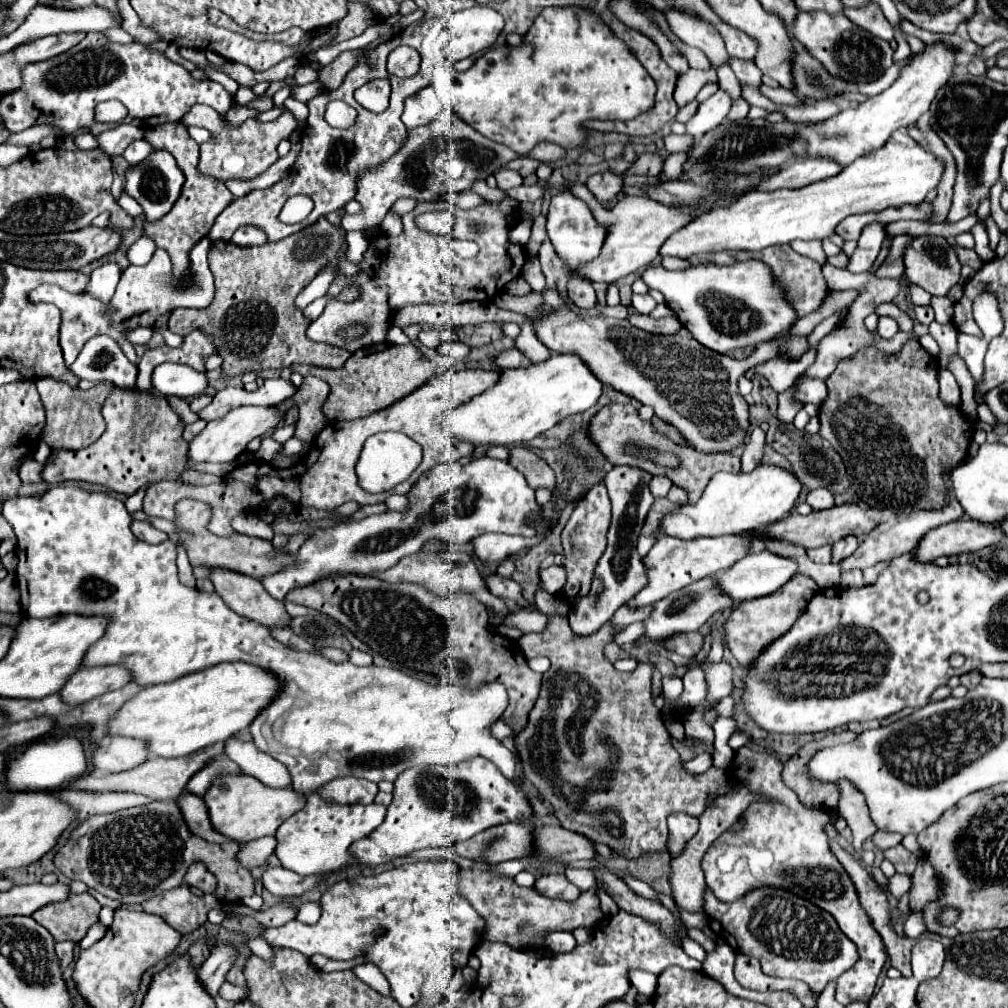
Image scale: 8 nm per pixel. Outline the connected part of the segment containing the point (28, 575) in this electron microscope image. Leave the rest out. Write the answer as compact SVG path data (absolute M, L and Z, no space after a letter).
M67 482L67 484L51 488L41 498L19 498L19 496L9 498L3 504L3 516L11 524L15 536L17 536L17 550L15 552L17 552L17 558L19 558L19 566L17 566L15 574L17 574L17 582L19 582L19 588L21 588L23 616L27 616L27 618L53 618L53 616L63 616L63 614L87 614L87 616L89 614L105 614L105 616L109 616L109 626L107 626L105 636L97 644L93 644L93 648L89 648L89 652L85 654L83 666L121 664L121 666L127 666L133 672L135 682L141 682L143 686L153 686L153 684L161 684L161 682L173 682L173 680L177 680L177 678L181 678L185 674L191 674L191 672L197 672L197 670L205 670L205 668L221 664L221 662L237 662L237 660L243 660L243 662L249 662L249 664L257 664L257 666L277 674L283 680L283 690L251 722L249 732L253 734L253 742L255 742L255 746L261 752L265 752L271 758L279 760L289 770L291 780L293 780L293 788L297 792L317 790L325 782L329 782L333 778L341 778L341 776L355 776L355 778L365 778L365 780L371 780L371 782L381 782L381 780L391 780L393 782L403 770L413 768L413 766L449 766L449 768L453 768L459 762L467 762L467 758L477 758L477 756L489 758L501 770L501 774L505 774L507 778L515 778L515 766L517 766L515 756L511 754L509 748L505 748L497 738L491 736L493 722L497 722L497 718L501 718L501 714L505 712L505 706L507 706L507 690L499 682L485 682L483 686L477 686L473 690L467 690L467 688L455 686L455 684L437 684L437 686L433 686L433 684L417 680L415 676L409 676L409 674L405 674L405 672L401 672L397 668L381 668L381 666L375 666L375 664L371 664L371 666L355 666L351 662L335 664L335 662L331 662L331 660L327 660L323 656L311 654L311 652L291 650L291 648L283 646L281 642L277 642L269 634L269 630L265 626L261 626L259 622L253 622L253 620L233 612L221 600L221 596L217 596L215 592L213 594L205 594L205 592L191 590L191 588L183 586L179 582L179 578L177 578L175 544L171 540L167 540L163 544L153 546L153 544L145 544L143 540L135 538L133 532L131 532L131 516L129 516L127 508L125 508L123 500L115 500L115 498L111 498L105 492L85 490L79 484Z

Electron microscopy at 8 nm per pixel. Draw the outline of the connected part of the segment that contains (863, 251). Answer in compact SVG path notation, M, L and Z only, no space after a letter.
M873 222L873 224L865 226L865 230L861 232L857 250L849 258L847 270L853 274L867 272L871 268L871 264L875 262L883 240L885 240L885 224L883 222Z

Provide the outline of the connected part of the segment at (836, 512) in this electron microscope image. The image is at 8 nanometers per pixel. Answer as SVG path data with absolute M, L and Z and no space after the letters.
M843 504L843 506L833 506L833 508L827 508L827 510L819 510L819 512L811 512L807 516L799 516L797 512L791 512L789 518L781 520L781 522L775 522L773 526L767 526L763 530L765 536L771 536L771 538L779 538L779 540L785 540L785 542L791 542L791 544L799 544L803 548L821 548L825 544L835 544L839 542L841 538L847 538L847 536L857 536L857 538L863 538L865 534L869 534L869 530L873 530L877 524L879 524L879 518L877 516L877 508L861 508L859 504Z

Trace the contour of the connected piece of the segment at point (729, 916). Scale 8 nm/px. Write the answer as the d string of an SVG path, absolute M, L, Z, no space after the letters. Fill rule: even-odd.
M705 888L703 910L709 920L719 922L709 924L711 930L735 952L757 958L767 976L797 978L805 982L817 996L859 958L855 944L841 932L829 912L781 888L757 888L737 902L721 902Z

